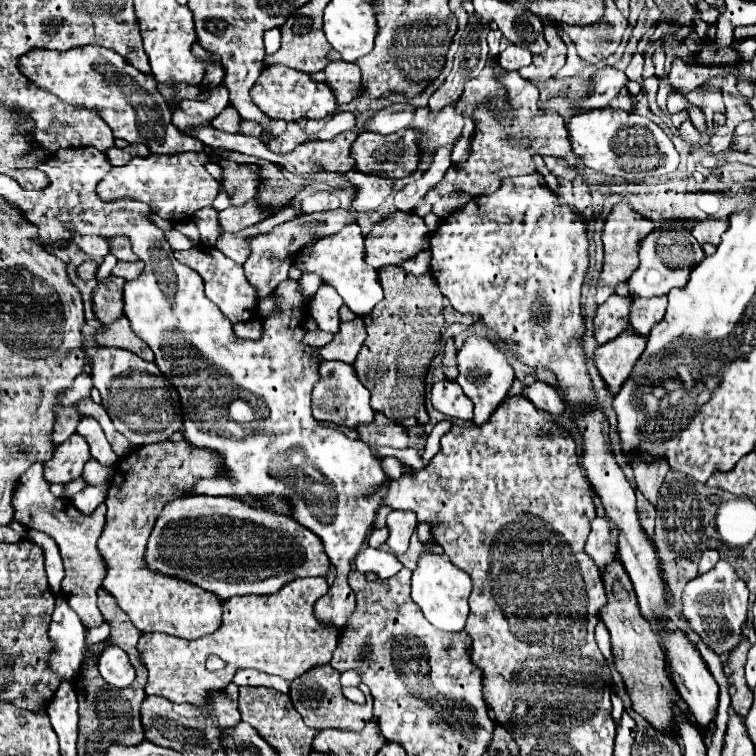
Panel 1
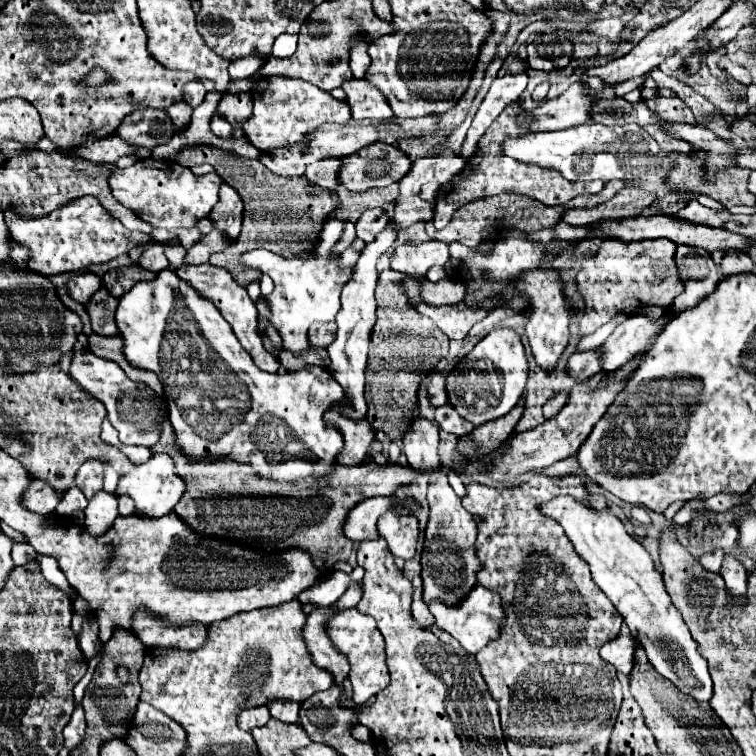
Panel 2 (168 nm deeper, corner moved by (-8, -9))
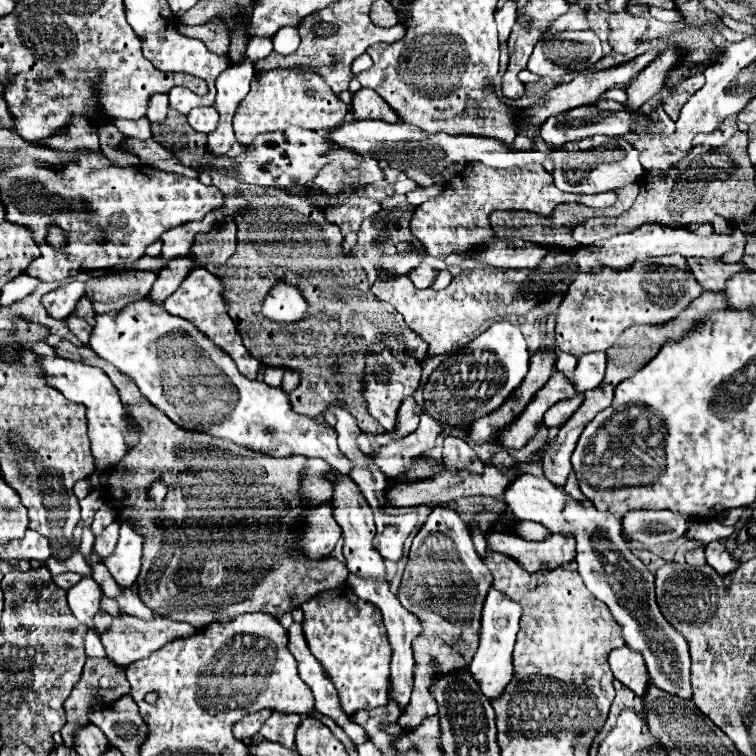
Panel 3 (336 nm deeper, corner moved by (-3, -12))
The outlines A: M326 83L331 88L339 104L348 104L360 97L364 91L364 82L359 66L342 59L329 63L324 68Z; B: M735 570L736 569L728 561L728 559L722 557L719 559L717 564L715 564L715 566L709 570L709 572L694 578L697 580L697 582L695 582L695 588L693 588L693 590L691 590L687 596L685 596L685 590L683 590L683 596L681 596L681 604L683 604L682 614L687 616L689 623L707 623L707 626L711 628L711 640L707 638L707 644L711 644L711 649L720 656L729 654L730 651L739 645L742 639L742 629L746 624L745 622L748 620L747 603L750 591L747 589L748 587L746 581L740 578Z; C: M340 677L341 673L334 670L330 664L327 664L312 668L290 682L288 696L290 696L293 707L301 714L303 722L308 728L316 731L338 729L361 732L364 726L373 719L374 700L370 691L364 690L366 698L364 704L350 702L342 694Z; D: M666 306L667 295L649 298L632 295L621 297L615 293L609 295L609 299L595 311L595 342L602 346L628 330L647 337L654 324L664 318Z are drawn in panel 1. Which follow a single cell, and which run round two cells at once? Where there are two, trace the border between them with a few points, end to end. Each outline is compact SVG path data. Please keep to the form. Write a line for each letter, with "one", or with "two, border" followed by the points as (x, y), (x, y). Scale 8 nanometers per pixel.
A: one
B: one
C: one
D: two, border (634, 297), (627, 317), (627, 327), (629, 329)

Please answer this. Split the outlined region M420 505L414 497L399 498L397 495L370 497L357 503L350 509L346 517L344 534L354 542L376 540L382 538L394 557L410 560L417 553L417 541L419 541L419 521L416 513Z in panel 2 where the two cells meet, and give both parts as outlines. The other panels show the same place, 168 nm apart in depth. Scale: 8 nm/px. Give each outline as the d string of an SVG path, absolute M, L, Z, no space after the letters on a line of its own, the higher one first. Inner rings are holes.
M397 495L370 497L357 503L346 517L344 534L354 542L380 538L378 522L387 512L416 516L420 505L414 497L399 498Z
M387 512L379 519L378 530L394 557L403 560L415 557L420 535L417 516Z

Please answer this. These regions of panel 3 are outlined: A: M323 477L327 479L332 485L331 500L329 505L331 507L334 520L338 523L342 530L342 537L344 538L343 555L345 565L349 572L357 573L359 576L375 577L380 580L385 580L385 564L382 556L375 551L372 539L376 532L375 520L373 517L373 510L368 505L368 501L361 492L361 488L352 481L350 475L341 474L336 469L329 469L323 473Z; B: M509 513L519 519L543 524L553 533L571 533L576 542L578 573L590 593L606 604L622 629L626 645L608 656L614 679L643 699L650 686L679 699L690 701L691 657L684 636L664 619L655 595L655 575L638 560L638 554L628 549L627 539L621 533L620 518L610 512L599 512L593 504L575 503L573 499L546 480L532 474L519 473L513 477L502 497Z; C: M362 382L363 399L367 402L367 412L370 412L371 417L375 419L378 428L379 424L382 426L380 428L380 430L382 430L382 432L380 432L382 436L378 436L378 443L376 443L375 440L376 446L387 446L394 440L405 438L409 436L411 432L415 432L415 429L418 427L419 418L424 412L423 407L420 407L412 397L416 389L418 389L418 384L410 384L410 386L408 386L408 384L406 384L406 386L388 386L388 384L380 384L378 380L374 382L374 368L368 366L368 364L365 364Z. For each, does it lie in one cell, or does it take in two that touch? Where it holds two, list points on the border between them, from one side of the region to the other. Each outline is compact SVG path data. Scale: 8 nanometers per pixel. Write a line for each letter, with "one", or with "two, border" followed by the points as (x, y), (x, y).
A: one
B: two, border (626, 646), (636, 649), (642, 654), (647, 672), (653, 684)
C: two, border (411, 396), (407, 396), (401, 402), (396, 412), (393, 429), (382, 431)

